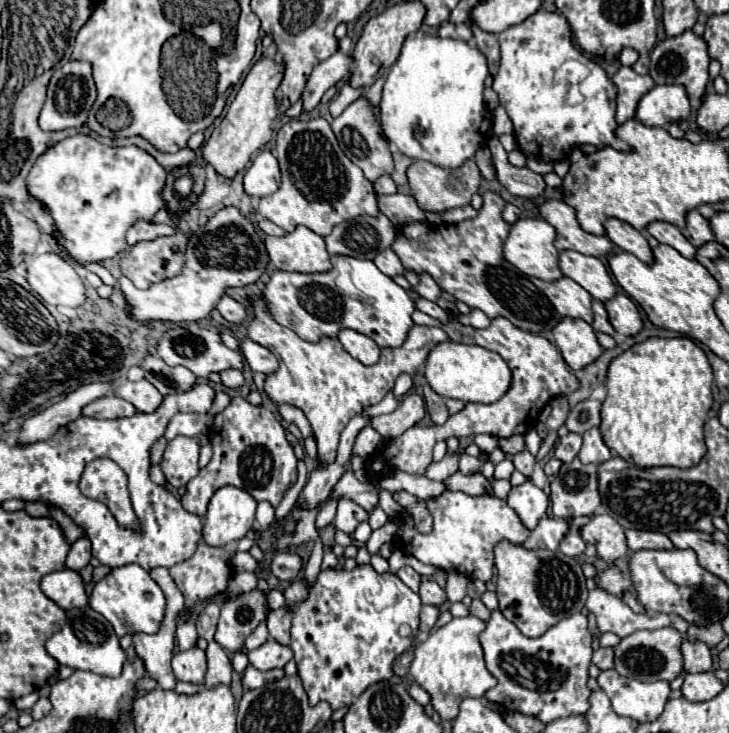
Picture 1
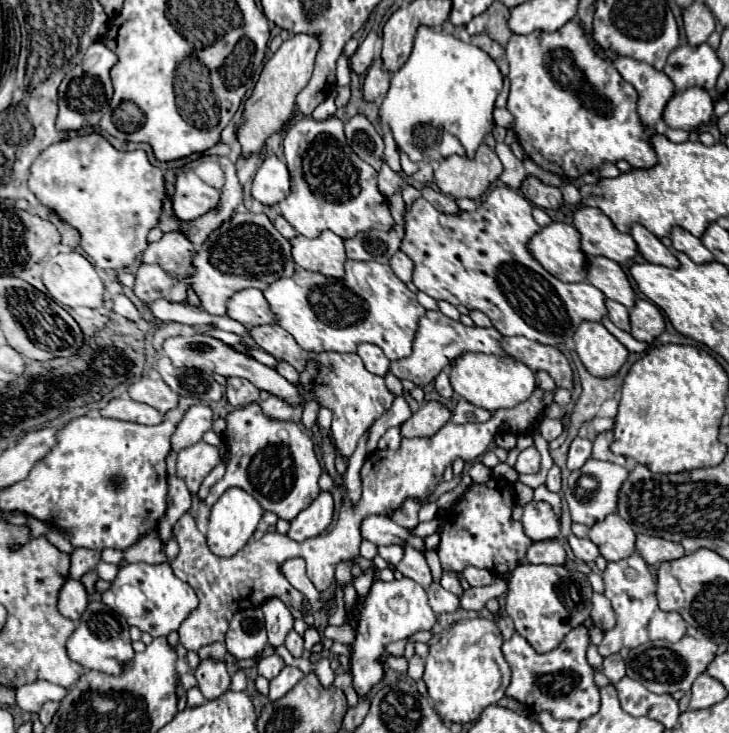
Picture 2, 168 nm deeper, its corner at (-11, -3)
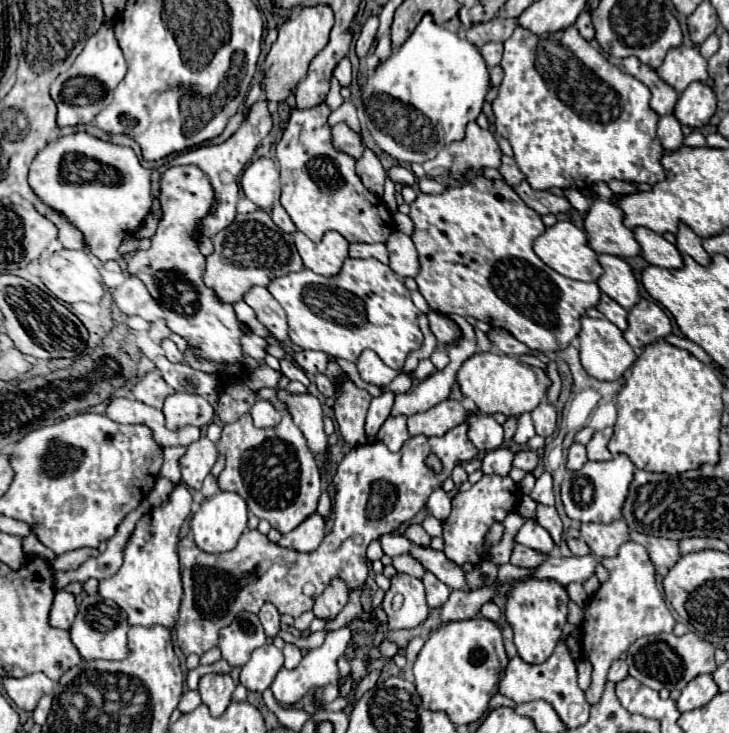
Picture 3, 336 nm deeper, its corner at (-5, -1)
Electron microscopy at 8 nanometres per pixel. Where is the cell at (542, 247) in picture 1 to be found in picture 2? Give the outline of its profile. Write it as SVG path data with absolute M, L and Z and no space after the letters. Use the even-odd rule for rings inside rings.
M549 223L529 239L527 249L553 277L563 283L575 283L587 279L587 259L579 239L573 225Z

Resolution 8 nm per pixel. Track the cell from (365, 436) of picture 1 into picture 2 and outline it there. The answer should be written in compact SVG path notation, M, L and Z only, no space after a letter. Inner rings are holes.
M391 427L385 431L385 435L379 439L379 449L399 449L401 433L399 427Z

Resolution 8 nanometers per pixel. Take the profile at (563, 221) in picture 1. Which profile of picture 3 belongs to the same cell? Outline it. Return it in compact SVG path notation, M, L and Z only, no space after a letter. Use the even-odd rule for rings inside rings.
M595 199L585 217L585 231L589 235L589 245L597 253L609 253L617 257L635 257L641 247L633 237L633 231L623 225L625 213L609 203Z

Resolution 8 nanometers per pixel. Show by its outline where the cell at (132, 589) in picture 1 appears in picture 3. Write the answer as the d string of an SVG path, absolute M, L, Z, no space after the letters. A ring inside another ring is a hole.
M179 483L169 495L169 499L153 509L153 515L145 513L139 519L135 531L131 533L123 549L121 569L113 577L99 581L99 595L121 605L131 625L165 625L165 627L175 625L183 593L177 543L179 543L179 529L191 513L191 503L193 499L187 485Z

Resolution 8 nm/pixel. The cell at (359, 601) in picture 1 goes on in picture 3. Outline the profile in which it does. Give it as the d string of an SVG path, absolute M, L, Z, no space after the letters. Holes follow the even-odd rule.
M397 573L391 579L391 589L385 593L383 609L389 617L387 619L389 631L421 625L429 613L423 583L417 577L411 577L407 573ZM395 595L403 595L403 603L399 609L395 609L393 605Z

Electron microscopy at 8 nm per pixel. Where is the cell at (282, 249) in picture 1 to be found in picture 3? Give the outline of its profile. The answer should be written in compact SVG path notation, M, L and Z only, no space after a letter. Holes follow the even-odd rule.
M301 231L293 233L293 239L303 259L303 265L317 275L337 275L343 267L343 261L349 257L349 241L337 231L327 231L321 243L313 243Z

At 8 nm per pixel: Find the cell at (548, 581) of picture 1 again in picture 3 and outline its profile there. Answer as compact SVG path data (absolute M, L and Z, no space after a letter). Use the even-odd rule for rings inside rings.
M527 579L523 583L515 583L511 595L507 597L505 615L507 623L515 635L515 647L519 657L525 663L543 663L555 649L555 645L563 639L563 625L567 623L567 601L569 595L563 585L555 581L535 581Z

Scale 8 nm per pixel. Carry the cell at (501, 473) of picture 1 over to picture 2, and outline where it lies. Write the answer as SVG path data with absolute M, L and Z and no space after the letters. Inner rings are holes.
M543 465L543 467L541 467L541 471L537 474L520 474L518 481L535 489L535 487L539 487L539 485L545 481L547 471L549 471L549 467L545 467L545 465Z

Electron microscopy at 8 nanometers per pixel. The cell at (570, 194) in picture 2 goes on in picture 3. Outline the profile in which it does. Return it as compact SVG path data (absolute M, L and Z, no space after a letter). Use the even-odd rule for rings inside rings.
M567 189L567 191L565 191L565 197L567 197L567 201L569 201L577 211L581 211L581 213L587 213L589 207L591 207L591 201L585 199L577 189Z

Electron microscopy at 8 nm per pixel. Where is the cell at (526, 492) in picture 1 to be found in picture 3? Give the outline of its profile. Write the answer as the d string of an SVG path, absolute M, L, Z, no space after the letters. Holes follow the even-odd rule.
M527 519L525 525L521 527L521 533L517 533L515 544L531 547L531 549L535 549L539 553L545 553L545 555L555 549L555 543L553 543L551 535L537 521L531 521L531 519Z

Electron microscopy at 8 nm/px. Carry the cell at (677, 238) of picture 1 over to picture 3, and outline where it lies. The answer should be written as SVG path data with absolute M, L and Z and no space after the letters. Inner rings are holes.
M681 223L679 231L677 231L677 249L685 255L691 255L699 265L709 265L711 257L707 255L707 251L701 245L701 237L693 233L693 229L689 229L689 225Z

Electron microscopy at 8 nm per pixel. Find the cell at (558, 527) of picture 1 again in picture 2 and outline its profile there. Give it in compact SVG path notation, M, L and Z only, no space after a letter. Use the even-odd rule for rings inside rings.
M545 539L535 541L527 549L527 561L529 563L545 563L545 565L563 565L567 559L565 547L561 539Z

